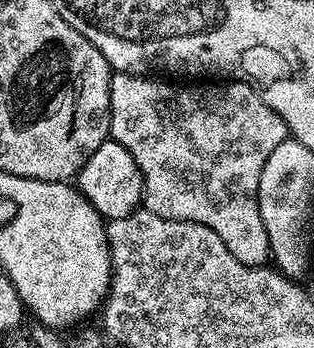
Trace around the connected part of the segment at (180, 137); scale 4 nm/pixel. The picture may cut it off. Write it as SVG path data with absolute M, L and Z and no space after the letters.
M114 73L109 80L109 91L111 92L111 116L109 117L109 137L114 142L123 144L127 152L139 164L139 172L143 176L145 192L143 195L144 209L155 212L155 216L160 218L170 218L171 220L187 220L188 222L198 222L204 226L210 226L216 234L230 247L245 246L243 260L249 266L265 266L270 261L269 241L267 240L267 228L263 228L263 216L259 216L257 207L257 193L259 192L259 176L263 172L263 164L267 164L267 156L279 148L286 138L290 137L290 132L285 127L285 121L280 114L276 114L267 104L263 104L260 96L251 89L245 82L226 81L224 84L209 84L213 86L197 86L201 84L189 84L193 86L172 86L172 81L162 80L157 76L142 76L140 74Z

